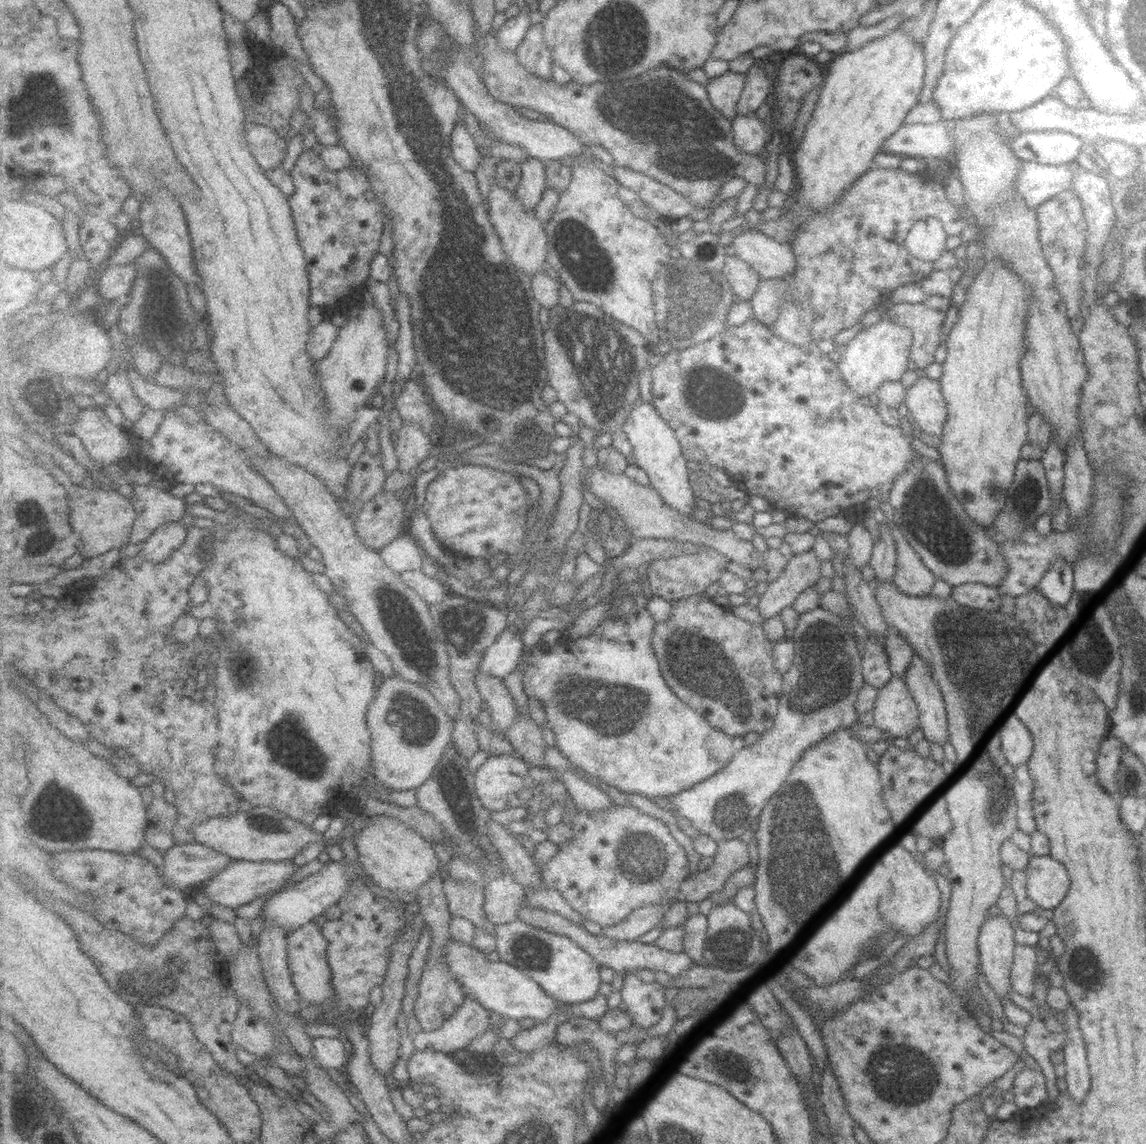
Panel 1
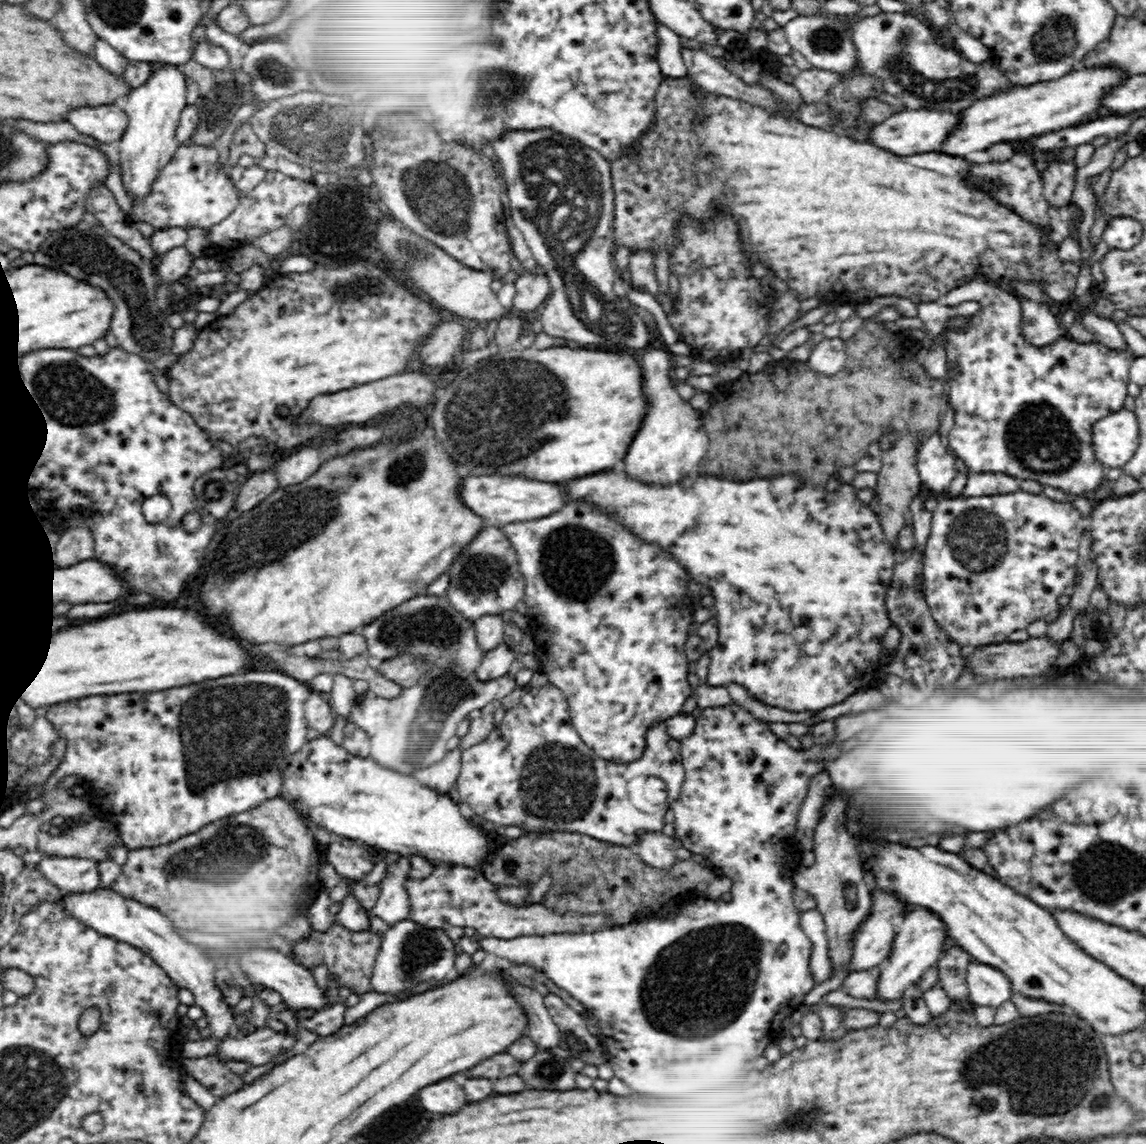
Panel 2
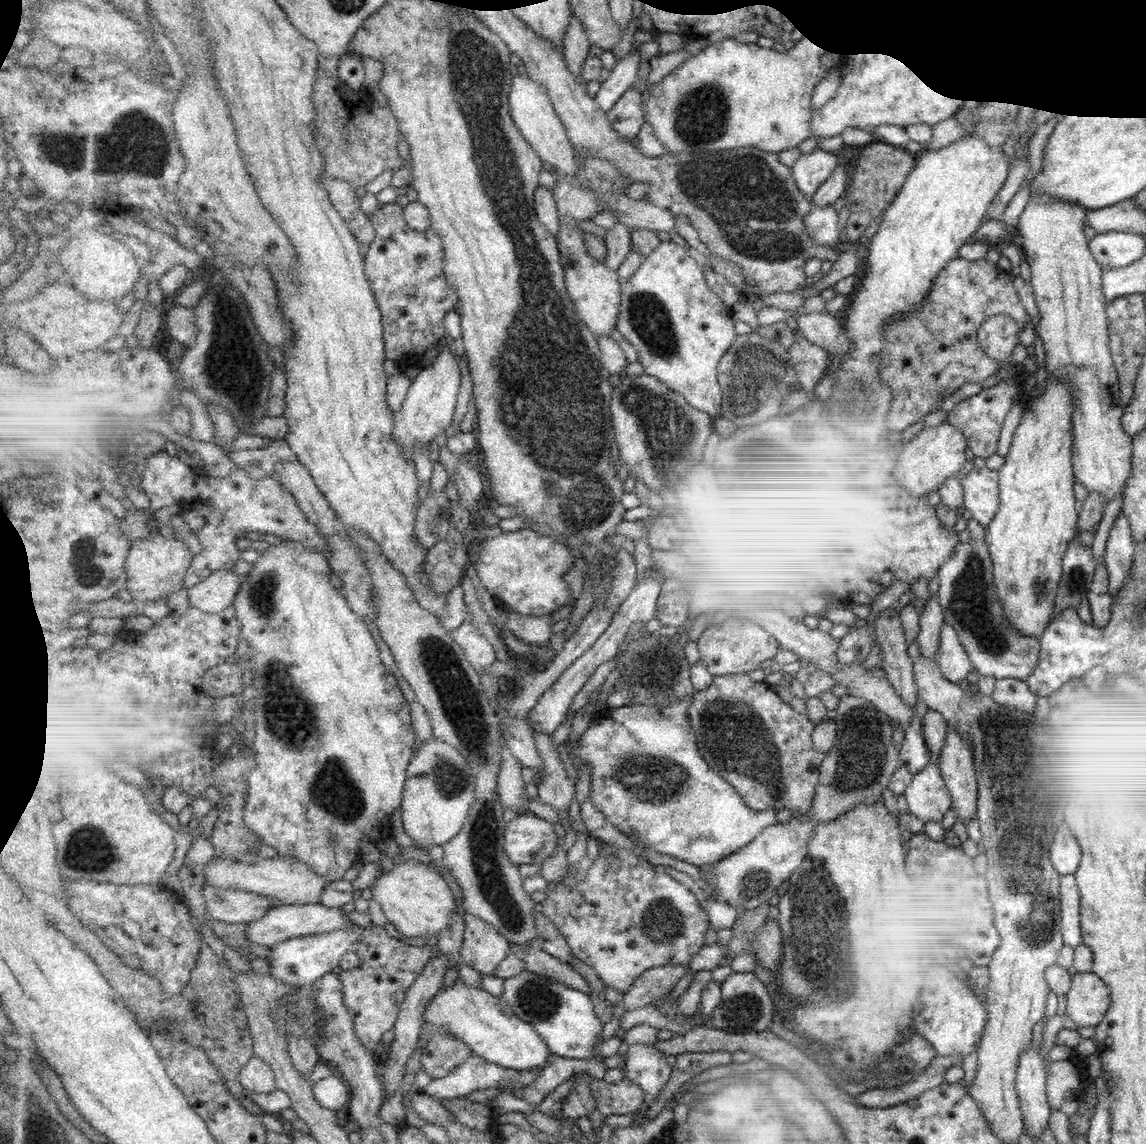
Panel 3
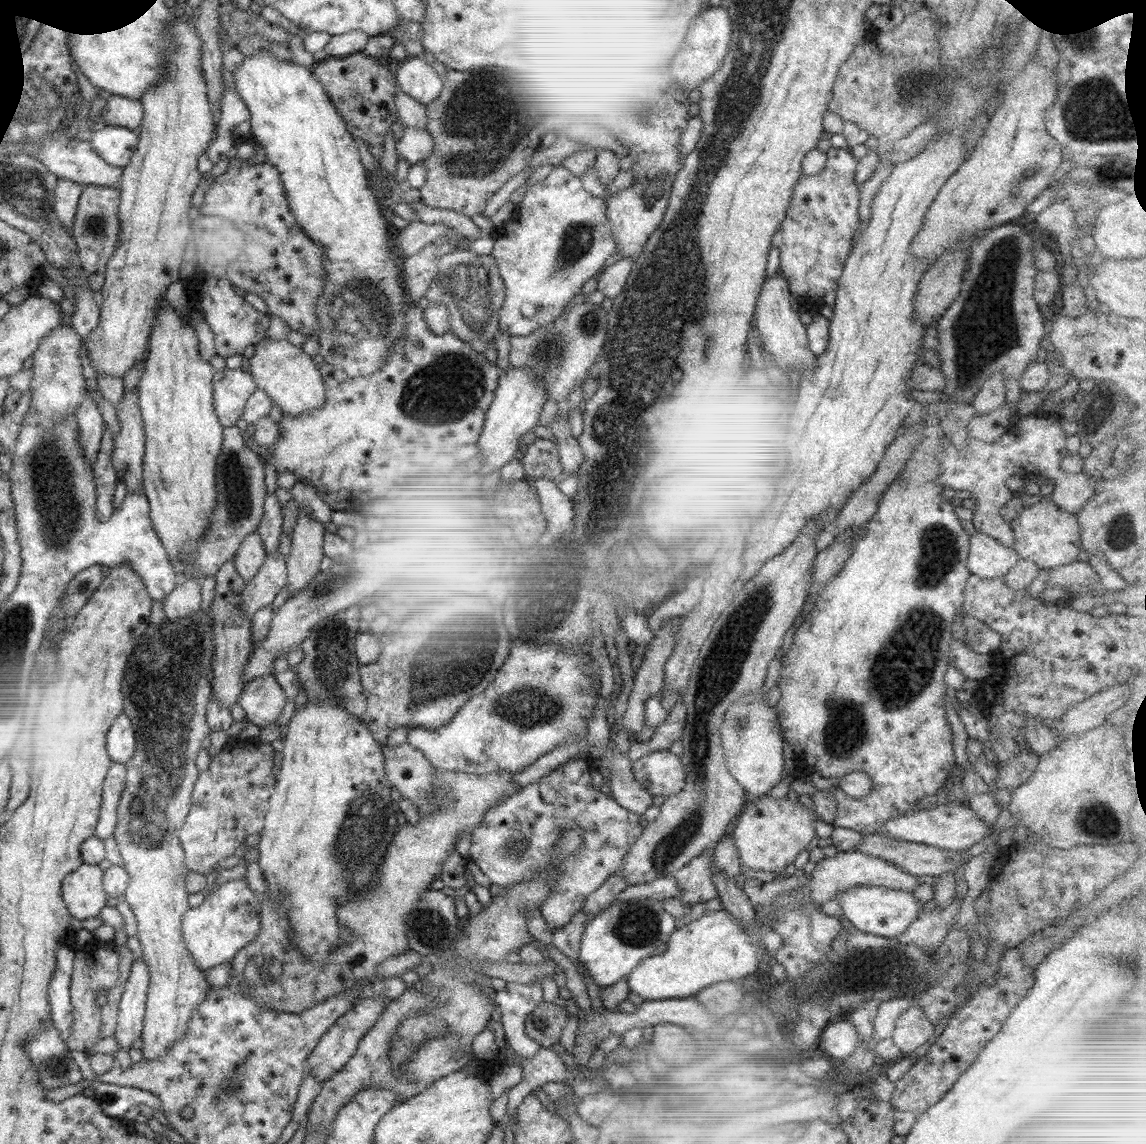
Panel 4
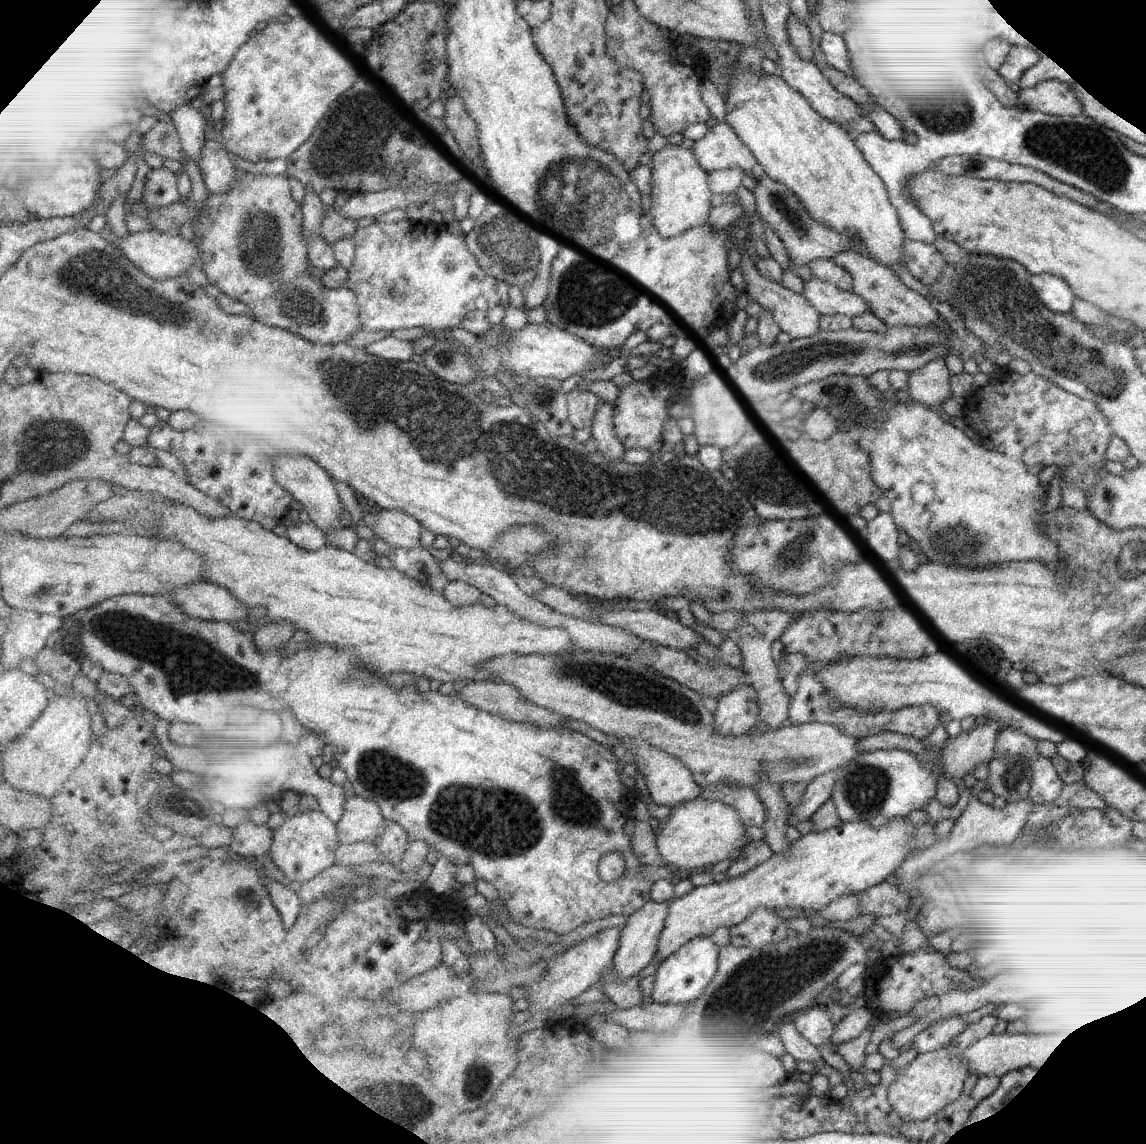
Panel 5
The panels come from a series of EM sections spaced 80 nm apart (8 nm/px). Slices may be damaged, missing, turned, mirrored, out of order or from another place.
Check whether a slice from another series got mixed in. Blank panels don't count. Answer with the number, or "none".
2

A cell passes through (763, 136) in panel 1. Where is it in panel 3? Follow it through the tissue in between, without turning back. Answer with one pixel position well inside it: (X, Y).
(823, 225)

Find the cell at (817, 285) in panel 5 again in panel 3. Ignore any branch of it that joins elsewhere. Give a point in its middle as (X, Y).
(1023, 784)

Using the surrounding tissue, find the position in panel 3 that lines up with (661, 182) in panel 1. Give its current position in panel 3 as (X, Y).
(741, 261)

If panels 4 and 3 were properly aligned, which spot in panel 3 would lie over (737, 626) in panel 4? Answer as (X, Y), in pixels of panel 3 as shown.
(458, 687)

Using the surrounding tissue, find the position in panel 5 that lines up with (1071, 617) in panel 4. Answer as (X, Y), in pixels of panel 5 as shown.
(344, 917)

